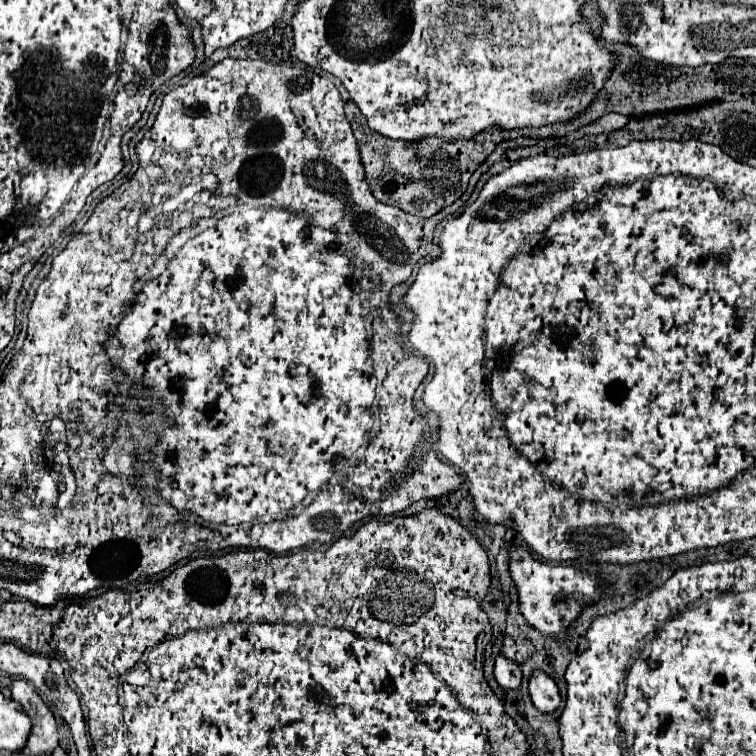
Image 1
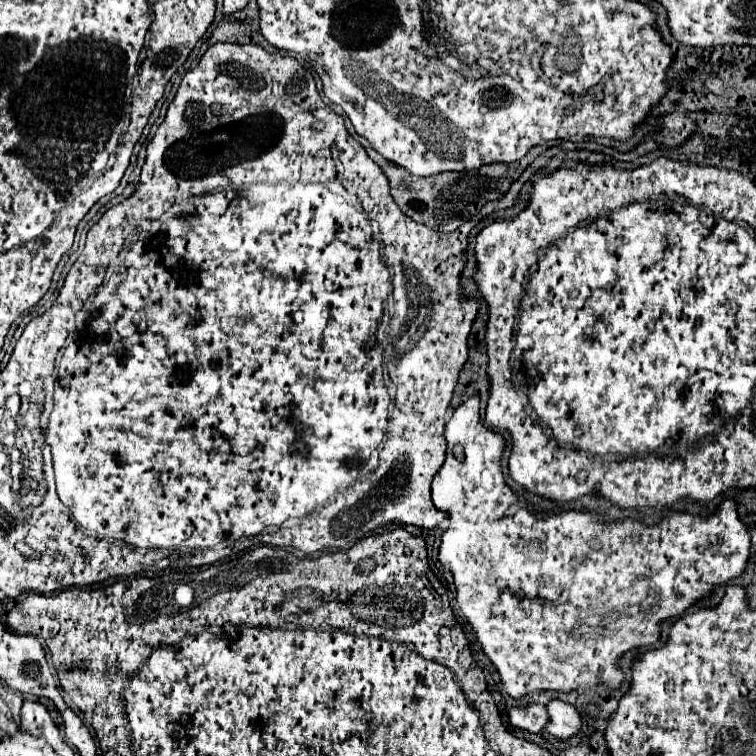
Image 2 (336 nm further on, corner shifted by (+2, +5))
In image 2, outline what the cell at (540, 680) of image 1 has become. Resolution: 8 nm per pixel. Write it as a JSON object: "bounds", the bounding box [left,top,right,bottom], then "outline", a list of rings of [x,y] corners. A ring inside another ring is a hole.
{"bounds":[545,698,581,740],"outline":[[[555,698],[547,704],[547,710],[549,710],[549,720],[547,720],[547,726],[545,730],[561,740],[567,740],[569,736],[575,736],[581,728],[581,716],[579,712],[575,710],[575,706]]]}

